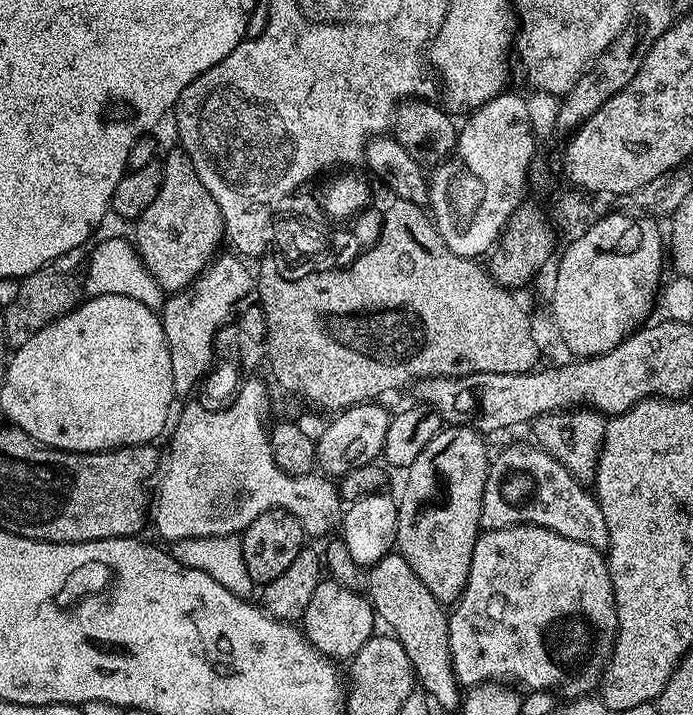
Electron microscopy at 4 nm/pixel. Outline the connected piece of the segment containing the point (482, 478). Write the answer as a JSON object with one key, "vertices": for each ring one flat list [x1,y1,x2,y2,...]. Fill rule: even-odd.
{"vertices":[[441,427,439,434,426,442,426,450,422,450,422,454,418,454,418,458,414,458,406,470,405,476,408,477,404,480,404,489,398,495,395,547,400,556,410,562,410,570,422,578,426,590,430,590,430,594,434,594,434,598,438,598,445,606,455,604,466,586,466,578,470,574,470,558,482,531,480,515,490,463,487,447,489,445,485,437,474,428]]}

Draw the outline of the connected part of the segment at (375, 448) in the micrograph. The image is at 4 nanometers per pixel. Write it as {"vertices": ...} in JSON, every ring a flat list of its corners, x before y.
{"vertices":[[369,402,345,408,329,419,332,421,321,430,320,436,318,432,315,437,316,463,329,477,342,477,358,466,373,463,383,453,386,430,390,426,392,416,382,405,380,402]]}

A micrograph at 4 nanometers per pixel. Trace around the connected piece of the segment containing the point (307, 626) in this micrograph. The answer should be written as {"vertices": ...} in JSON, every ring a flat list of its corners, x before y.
{"vertices":[[324,578,310,597,310,606,306,606,302,631,308,643,313,644,323,656,330,656,336,662,348,662,374,635,375,628,372,627,375,624,378,624,378,617,367,595,350,590,337,580]]}

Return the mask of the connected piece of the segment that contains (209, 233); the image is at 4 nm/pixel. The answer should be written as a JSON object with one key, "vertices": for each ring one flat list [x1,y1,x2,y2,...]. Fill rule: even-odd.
{"vertices":[[173,148,173,152,162,156,164,173,158,198,154,198,146,214,142,214,134,224,134,245,140,260,168,294,179,292,199,276,217,255,220,240,222,244,225,239,224,219,222,210,218,210,218,202,214,202,210,190,202,186,202,178,198,178,198,170,194,170,194,162,190,162,184,149]]}

